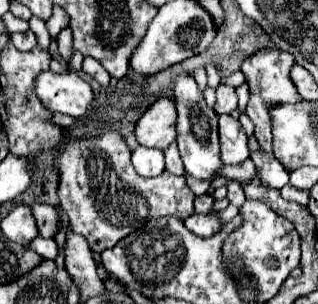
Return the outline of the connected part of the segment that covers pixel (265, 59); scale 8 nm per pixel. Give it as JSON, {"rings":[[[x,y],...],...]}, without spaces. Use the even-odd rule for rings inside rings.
{"rings":[[[266,47],[266,49],[258,49],[250,57],[246,57],[240,67],[250,85],[250,101],[246,107],[246,115],[252,119],[252,123],[256,127],[256,139],[264,151],[272,149],[272,123],[268,117],[268,105],[270,103],[296,103],[302,99],[288,75],[292,65],[294,65],[292,53],[276,49],[276,47]]]}

